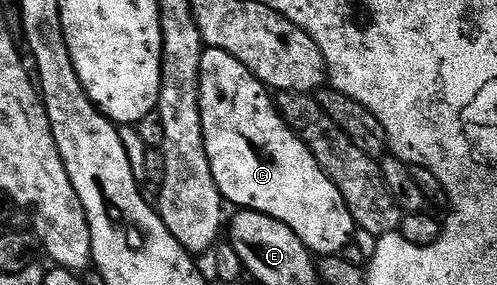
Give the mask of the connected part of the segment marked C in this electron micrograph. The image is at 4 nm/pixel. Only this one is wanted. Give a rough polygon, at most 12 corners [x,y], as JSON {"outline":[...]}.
{"outline":[[230,53],[200,62],[216,188],[313,256],[358,228],[269,88]]}

